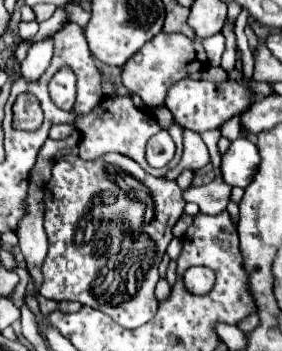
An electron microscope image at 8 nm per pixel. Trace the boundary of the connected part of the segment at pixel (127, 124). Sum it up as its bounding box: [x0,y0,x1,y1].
[74,94,182,176]

